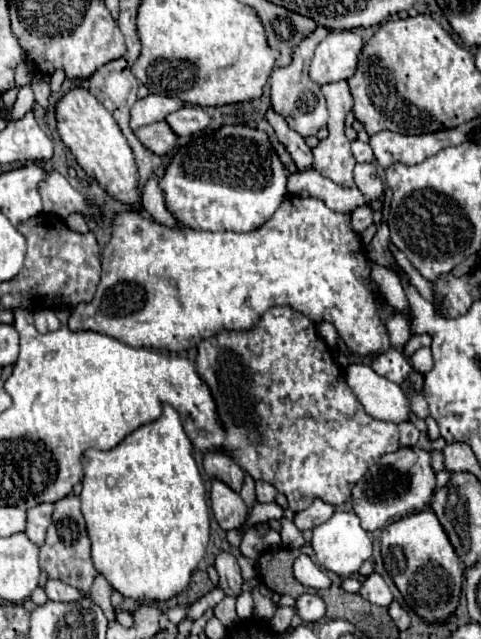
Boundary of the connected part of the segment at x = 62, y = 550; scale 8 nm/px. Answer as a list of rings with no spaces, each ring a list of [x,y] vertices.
[[[66,496],[54,504],[52,524],[48,528],[44,546],[40,548],[40,568],[48,572],[48,578],[58,578],[82,592],[90,590],[98,572],[90,558],[90,538],[86,534],[84,516],[80,512],[80,500],[76,496]]]

